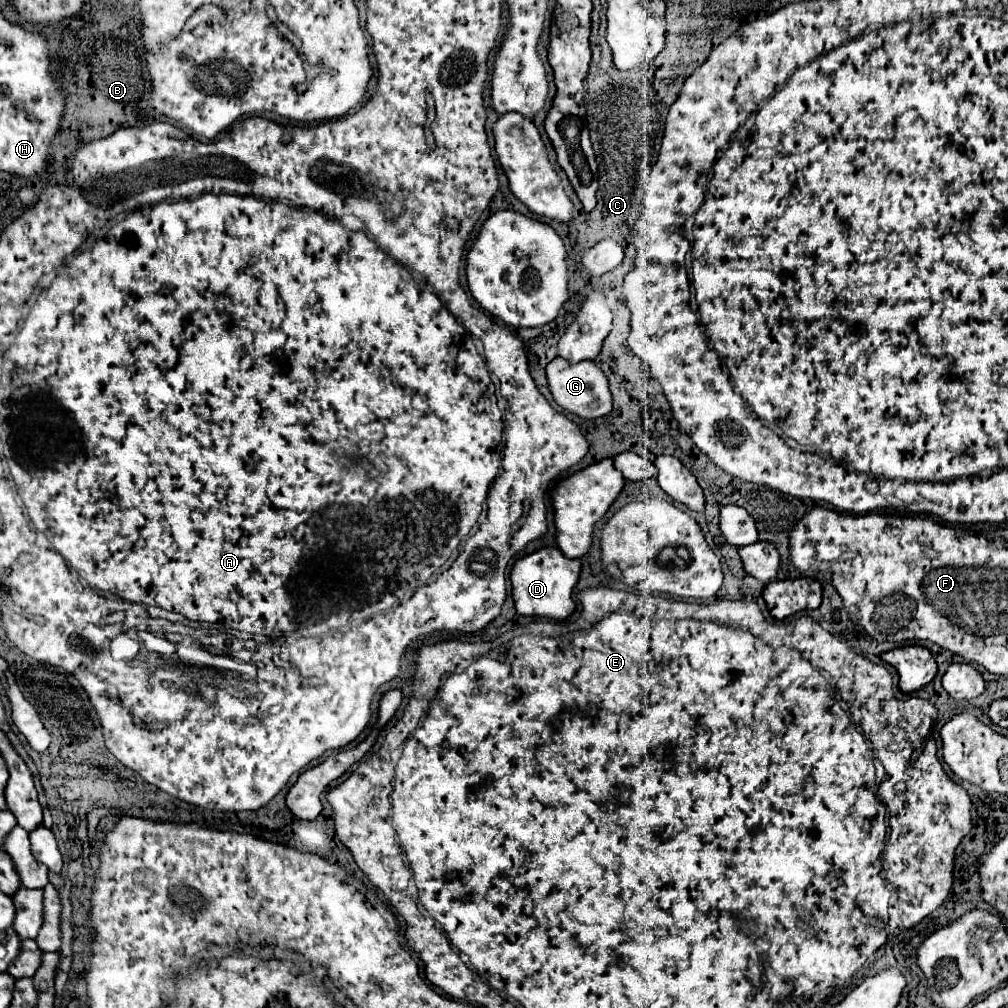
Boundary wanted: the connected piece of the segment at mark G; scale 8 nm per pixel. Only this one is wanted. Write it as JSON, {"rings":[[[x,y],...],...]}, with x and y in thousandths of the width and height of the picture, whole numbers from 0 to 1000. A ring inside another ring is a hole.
{"rings":[[[551,354],[545,362],[543,362],[543,380],[545,380],[545,388],[551,396],[551,400],[555,404],[559,404],[561,408],[578,414],[578,416],[592,416],[598,414],[606,408],[608,398],[606,398],[606,390],[604,390],[604,380],[600,370],[588,360],[588,358],[574,358],[574,360],[564,360],[559,354]]]}

